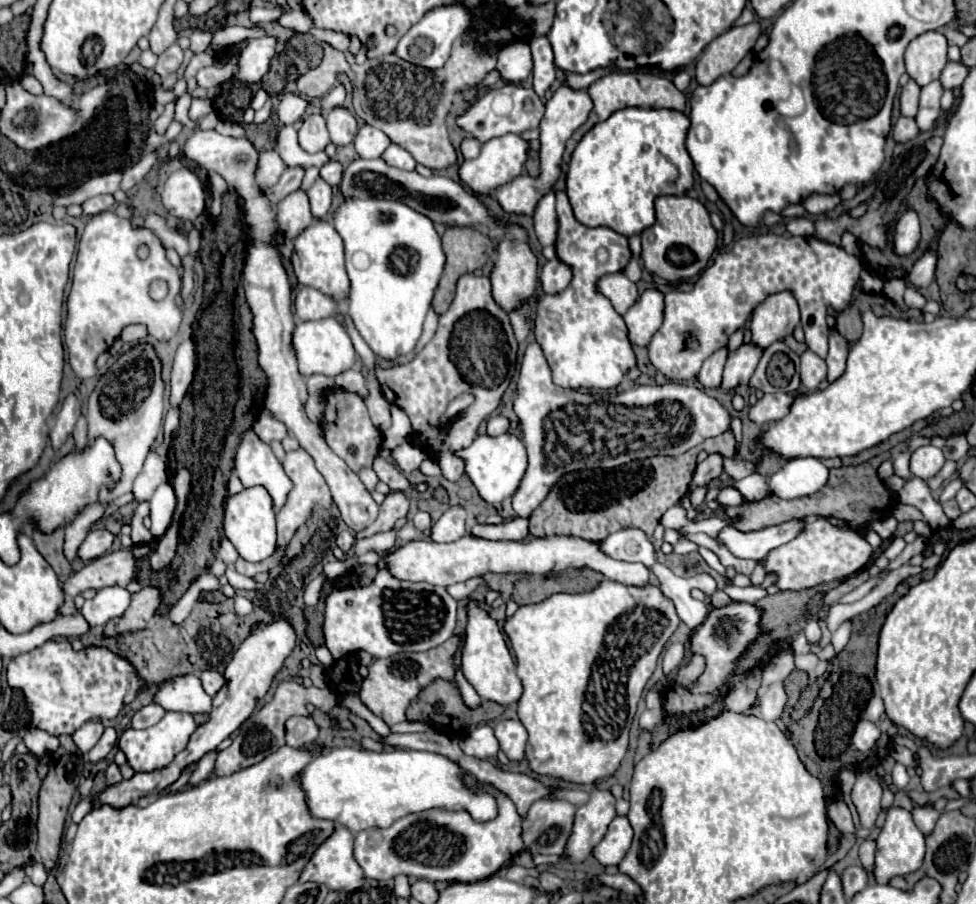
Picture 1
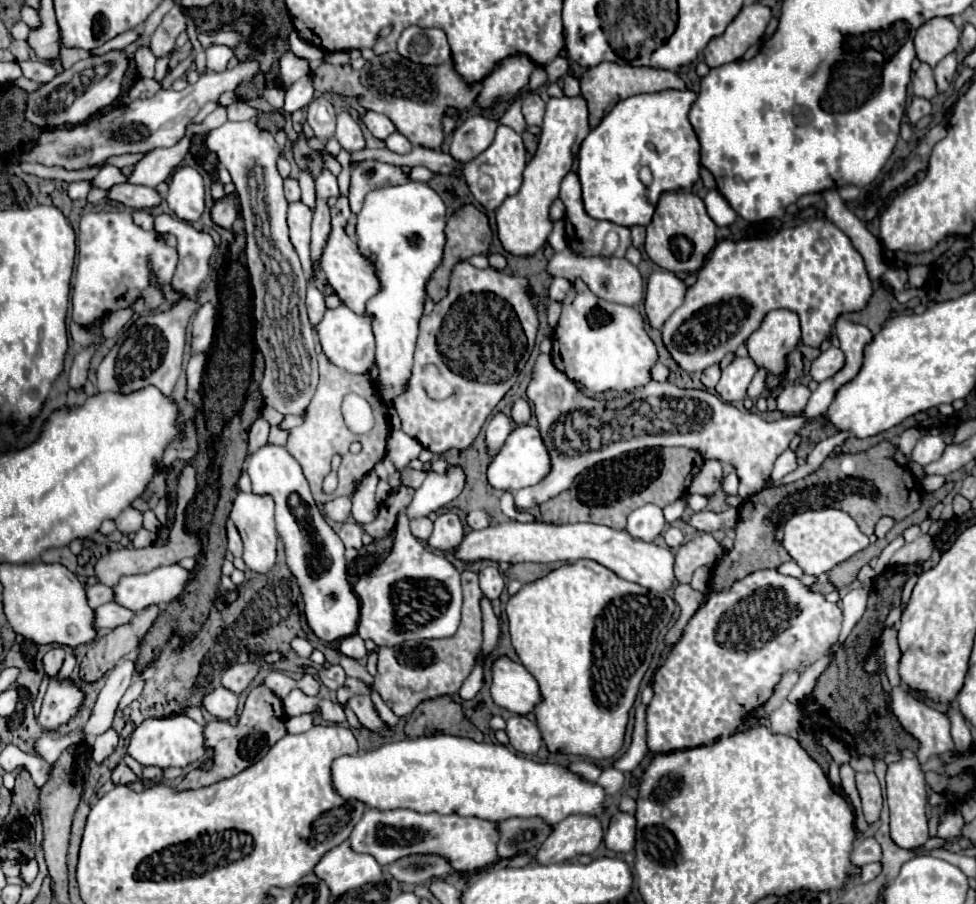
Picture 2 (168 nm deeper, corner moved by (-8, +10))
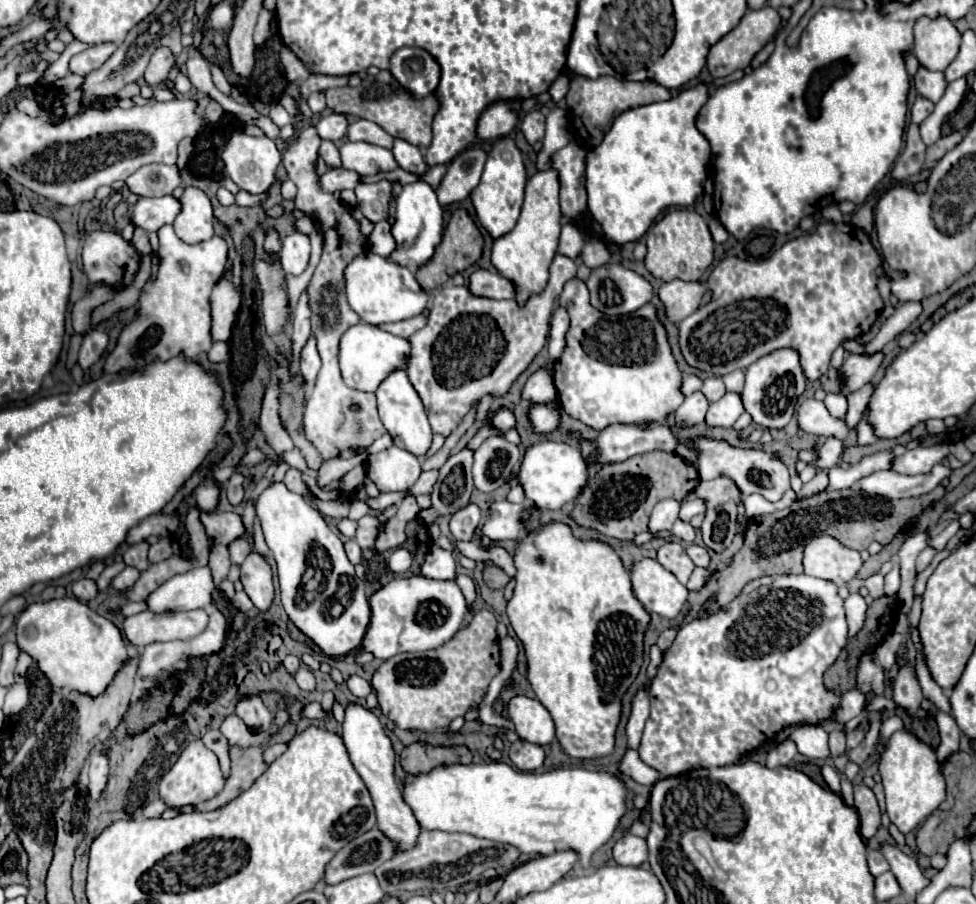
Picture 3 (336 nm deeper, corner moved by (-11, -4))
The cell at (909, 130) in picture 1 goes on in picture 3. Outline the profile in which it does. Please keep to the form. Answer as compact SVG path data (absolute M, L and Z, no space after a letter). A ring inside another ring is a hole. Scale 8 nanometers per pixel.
M918 96L918 98L916 98L916 102L912 104L910 120L912 120L914 124L920 124L928 114L932 114L932 110L934 110L934 104L932 104L930 100L926 100L926 98Z

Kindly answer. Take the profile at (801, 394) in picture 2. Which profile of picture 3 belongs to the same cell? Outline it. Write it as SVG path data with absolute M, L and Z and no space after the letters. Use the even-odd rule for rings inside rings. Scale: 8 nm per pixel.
M814 398L804 400L798 408L798 424L804 432L820 436L820 438L838 438L838 440L846 440L850 434L850 428L846 426L846 422L842 418L834 418L824 402L818 402Z

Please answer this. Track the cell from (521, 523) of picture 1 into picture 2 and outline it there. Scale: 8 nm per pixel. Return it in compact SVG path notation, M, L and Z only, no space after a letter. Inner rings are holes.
M473 510L473 512L469 512L469 516L467 516L467 524L469 524L473 530L487 528L487 526L491 524L491 514L485 512L485 510Z

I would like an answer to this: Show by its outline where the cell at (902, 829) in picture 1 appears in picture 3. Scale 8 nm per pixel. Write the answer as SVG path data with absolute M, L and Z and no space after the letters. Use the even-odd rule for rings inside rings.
M898 730L886 740L878 762L878 772L886 794L886 814L902 834L914 832L946 798L946 782L936 750L908 730Z

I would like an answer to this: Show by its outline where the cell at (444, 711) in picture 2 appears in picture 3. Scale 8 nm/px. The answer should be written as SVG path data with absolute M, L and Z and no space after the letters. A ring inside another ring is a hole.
M420 742L408 746L400 754L400 766L406 774L418 776L434 770L436 766L450 766L450 764L470 764L472 752L464 746L454 748L432 748Z

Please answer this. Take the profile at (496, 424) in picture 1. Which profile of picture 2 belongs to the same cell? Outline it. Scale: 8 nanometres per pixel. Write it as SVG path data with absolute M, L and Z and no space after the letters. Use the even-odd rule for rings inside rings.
M495 414L489 424L487 424L487 450L489 450L489 456L493 458L493 454L497 454L497 450L503 446L505 438L509 436L509 432L513 430L513 424L511 424L511 418L505 416L505 414Z

